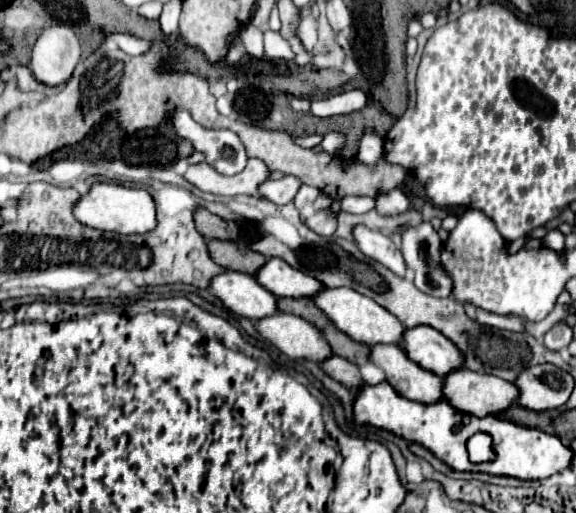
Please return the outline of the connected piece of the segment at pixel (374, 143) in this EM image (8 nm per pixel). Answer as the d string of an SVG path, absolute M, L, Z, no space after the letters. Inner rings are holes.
M365 133L359 141L359 151L355 155L355 161L375 169L379 159L383 159L384 139L381 139L377 133Z

